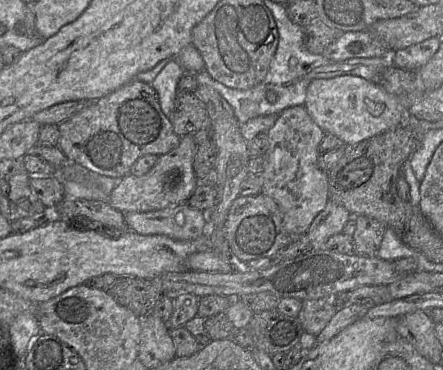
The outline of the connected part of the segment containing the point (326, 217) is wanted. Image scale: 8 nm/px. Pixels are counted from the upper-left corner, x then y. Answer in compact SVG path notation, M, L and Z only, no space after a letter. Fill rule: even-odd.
M329 199L326 207L313 220L305 236L314 250L322 249L333 235L342 233L346 223L352 218L343 206Z

